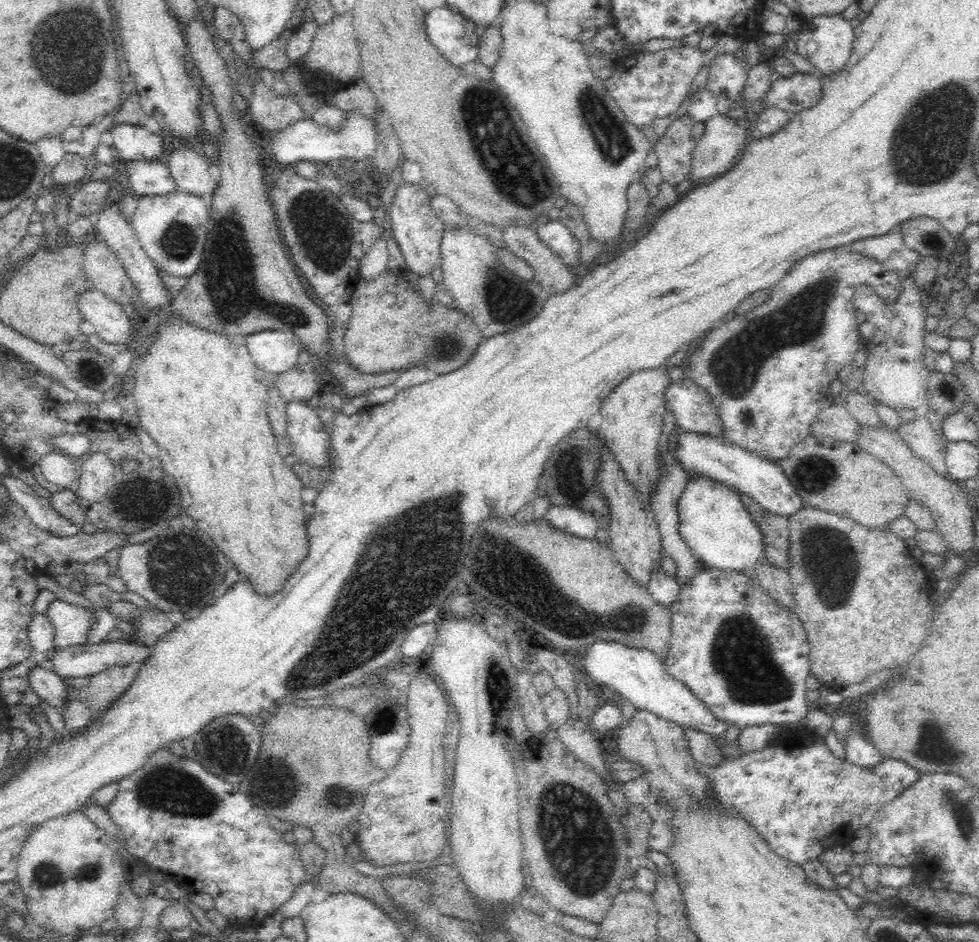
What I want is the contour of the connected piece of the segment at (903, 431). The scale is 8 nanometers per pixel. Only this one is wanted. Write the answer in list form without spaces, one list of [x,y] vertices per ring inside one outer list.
[[[922,415],[916,417],[914,422],[905,423],[897,431],[904,443],[914,452],[914,455],[928,463],[932,471],[948,477],[945,456],[943,453],[943,444],[939,436],[932,428],[928,419]]]

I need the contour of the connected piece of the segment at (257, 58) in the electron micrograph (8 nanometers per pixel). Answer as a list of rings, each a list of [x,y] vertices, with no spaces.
[[[285,30],[266,46],[253,51],[253,62],[251,65],[260,69],[269,68],[277,72],[290,67],[294,61],[290,60],[288,55],[286,55],[286,44],[288,44],[292,33],[290,30]]]

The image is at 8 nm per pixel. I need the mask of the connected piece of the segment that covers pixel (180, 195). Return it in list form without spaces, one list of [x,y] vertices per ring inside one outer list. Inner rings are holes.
[[[174,188],[168,194],[146,195],[138,198],[130,226],[156,268],[174,277],[189,277],[202,260],[207,240],[209,201],[196,194]]]

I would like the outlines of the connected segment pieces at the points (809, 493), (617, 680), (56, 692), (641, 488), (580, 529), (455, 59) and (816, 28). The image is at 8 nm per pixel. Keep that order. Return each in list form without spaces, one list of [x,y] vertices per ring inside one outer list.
[[[808,436],[800,444],[792,447],[788,456],[778,460],[777,463],[796,489],[798,496],[801,496],[804,505],[840,514],[852,519],[855,524],[861,524],[865,527],[888,527],[890,522],[905,514],[906,506],[910,501],[900,477],[890,467],[876,460],[854,442],[840,442],[832,438]]]
[[[596,640],[584,650],[584,670],[599,686],[605,686],[630,701],[637,710],[648,710],[660,718],[675,722],[683,728],[707,732],[719,740],[726,730],[728,721],[716,719],[708,707],[679,680],[666,672],[663,660],[647,649],[631,648],[612,640]]]
[[[41,663],[33,664],[28,670],[28,686],[42,700],[48,702],[52,706],[65,706],[67,700],[66,685],[62,677],[56,675],[49,666]]]
[[[666,365],[650,370],[638,370],[627,377],[613,392],[608,394],[599,413],[602,415],[599,426],[600,436],[612,451],[621,471],[628,482],[639,492],[640,499],[650,506],[652,488],[659,482],[657,444],[662,430],[662,416],[665,408],[665,391],[672,382],[667,376]]]
[[[552,506],[543,518],[564,533],[588,540],[594,539],[600,528],[594,515],[572,506]]]
[[[450,7],[425,12],[425,32],[429,42],[454,66],[477,60],[479,38],[475,24]]]
[[[822,15],[812,17],[809,24],[812,28],[799,28],[799,31],[793,35],[796,43],[796,54],[810,61],[814,66],[814,72],[824,77],[835,77],[843,66],[848,62],[851,55],[852,43],[854,43],[855,32],[851,22],[845,20],[843,15]]]

